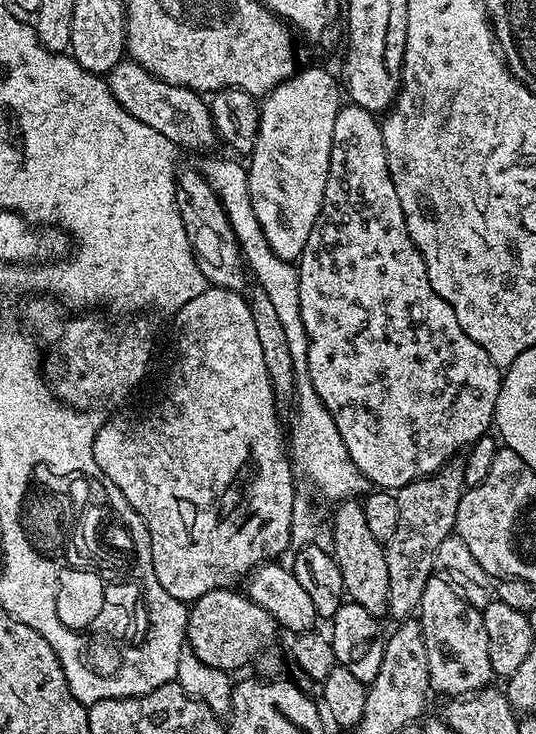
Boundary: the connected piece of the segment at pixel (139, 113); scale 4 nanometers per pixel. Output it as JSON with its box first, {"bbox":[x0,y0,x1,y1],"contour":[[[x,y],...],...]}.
{"bbox":[107,58,218,150],"contour":[[[131,58],[116,64],[107,75],[108,88],[115,100],[128,114],[146,126],[153,127],[176,147],[190,150],[208,150],[218,142],[211,107],[191,88],[174,86],[150,74],[145,67]]]}

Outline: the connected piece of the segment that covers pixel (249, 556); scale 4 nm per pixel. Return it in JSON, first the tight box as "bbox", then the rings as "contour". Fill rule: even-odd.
{"bbox":[92,286,298,602],"contour":[[[210,286],[202,294],[190,298],[183,306],[175,309],[174,316],[176,316],[176,348],[180,351],[180,361],[177,362],[176,369],[168,380],[168,389],[165,390],[164,397],[157,404],[150,405],[145,412],[138,413],[136,417],[116,416],[113,420],[105,419],[97,431],[92,448],[99,475],[105,476],[104,480],[107,483],[118,486],[126,502],[130,502],[132,509],[146,522],[152,547],[150,572],[156,583],[160,584],[171,598],[191,602],[215,588],[232,588],[239,585],[242,578],[247,577],[253,568],[288,551],[290,518],[294,506],[298,503],[298,496],[296,484],[292,481],[294,469],[286,451],[286,436],[285,433],[280,433],[280,420],[276,417],[278,411],[276,395],[272,389],[270,374],[266,374],[266,361],[262,359],[262,346],[258,343],[254,314],[250,314],[247,299],[239,292]]]}

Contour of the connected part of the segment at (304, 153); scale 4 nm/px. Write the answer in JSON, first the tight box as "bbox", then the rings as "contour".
{"bbox":[246,67,342,261],"contour":[[[301,67],[260,104],[258,138],[250,154],[252,161],[246,164],[248,203],[252,205],[251,219],[262,228],[266,244],[283,260],[299,261],[320,213],[330,170],[334,118],[342,107],[338,80],[337,84],[324,68]]]}

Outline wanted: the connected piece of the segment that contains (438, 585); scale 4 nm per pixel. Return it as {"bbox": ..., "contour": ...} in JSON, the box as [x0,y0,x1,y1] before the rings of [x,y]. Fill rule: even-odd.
{"bbox":[418,576,493,698],"contour":[[[433,576],[422,590],[418,621],[429,660],[429,682],[433,693],[441,692],[444,698],[459,698],[478,692],[493,683],[490,650],[486,646],[486,626],[481,609],[462,598],[442,578]]]}

